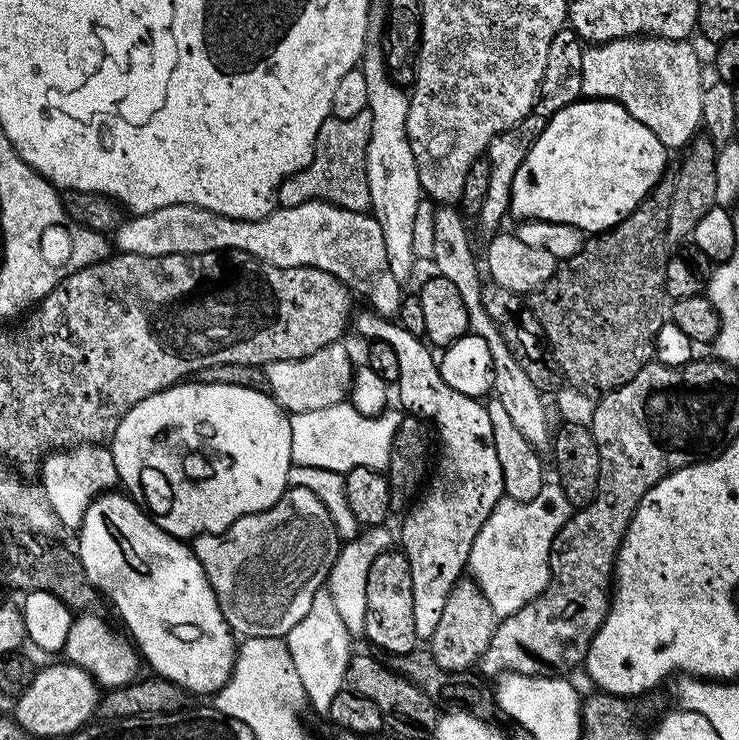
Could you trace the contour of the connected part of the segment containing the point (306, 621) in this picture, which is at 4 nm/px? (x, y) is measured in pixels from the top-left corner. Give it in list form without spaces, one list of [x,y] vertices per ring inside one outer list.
[[[327,590],[314,594],[314,602],[310,602],[306,618],[302,618],[302,622],[298,622],[298,626],[288,632],[286,641],[290,658],[302,680],[307,707],[320,714],[327,714],[330,702],[334,702],[334,694],[345,691],[346,666],[354,654],[354,637],[346,630],[338,610],[334,610],[334,598]]]

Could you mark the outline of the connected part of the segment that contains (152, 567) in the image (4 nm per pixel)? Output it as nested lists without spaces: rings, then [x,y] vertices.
[[[120,490],[92,500],[78,529],[78,555],[86,578],[116,607],[143,663],[184,692],[211,697],[226,686],[238,640],[226,622],[200,563],[183,539],[162,531],[151,516]]]

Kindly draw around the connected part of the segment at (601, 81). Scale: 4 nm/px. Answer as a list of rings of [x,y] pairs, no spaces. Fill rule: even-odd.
[[[627,36],[585,47],[582,93],[594,100],[613,100],[652,130],[668,150],[683,149],[701,131],[703,118],[702,60],[690,45],[688,40],[664,40],[660,36]]]

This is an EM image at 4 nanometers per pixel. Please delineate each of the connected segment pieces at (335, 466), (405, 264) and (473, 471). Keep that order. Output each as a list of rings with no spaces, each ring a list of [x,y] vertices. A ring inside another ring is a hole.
[[[345,400],[321,410],[293,413],[289,417],[293,464],[315,466],[341,474],[358,466],[385,471],[391,456],[391,444],[401,421],[393,410],[388,408],[377,416],[366,416]]]
[[[375,38],[369,39],[364,46],[362,70],[366,74],[366,94],[370,114],[370,142],[366,146],[366,186],[370,186],[370,215],[382,228],[386,254],[389,256],[390,271],[402,285],[412,276],[412,267],[418,264],[414,254],[413,229],[417,217],[418,204],[422,193],[418,182],[418,166],[414,166],[414,150],[410,150],[410,138],[406,134],[406,114],[408,113],[409,93],[401,85],[394,83],[392,73],[386,63],[386,48]]]
[[[371,310],[365,312],[357,311],[351,317],[350,324],[360,336],[365,336],[365,341],[371,342],[373,340],[381,340],[382,342],[390,342],[390,346],[394,346],[394,354],[398,354],[398,374],[400,375],[398,381],[398,389],[400,388],[400,404],[405,409],[405,413],[420,417],[425,422],[430,422],[434,429],[435,435],[440,435],[440,461],[436,464],[436,477],[432,480],[432,485],[428,488],[428,493],[421,495],[407,509],[406,515],[403,517],[404,525],[400,528],[400,536],[398,532],[398,540],[402,545],[404,556],[410,562],[410,578],[414,582],[414,630],[416,631],[416,639],[420,642],[431,641],[434,629],[438,626],[438,622],[442,618],[442,610],[446,607],[446,598],[450,598],[450,590],[454,590],[454,586],[465,575],[468,567],[468,555],[474,546],[474,538],[478,538],[478,530],[482,530],[482,526],[486,522],[486,518],[490,518],[490,514],[496,508],[496,504],[504,496],[504,483],[502,482],[502,466],[498,466],[498,450],[494,450],[494,426],[490,426],[490,414],[487,407],[477,397],[467,396],[466,394],[458,394],[458,390],[454,390],[454,386],[446,386],[446,382],[440,373],[440,366],[437,357],[434,355],[433,349],[421,337],[410,334],[410,330],[406,330],[398,322],[393,319],[380,316],[378,313]]]

